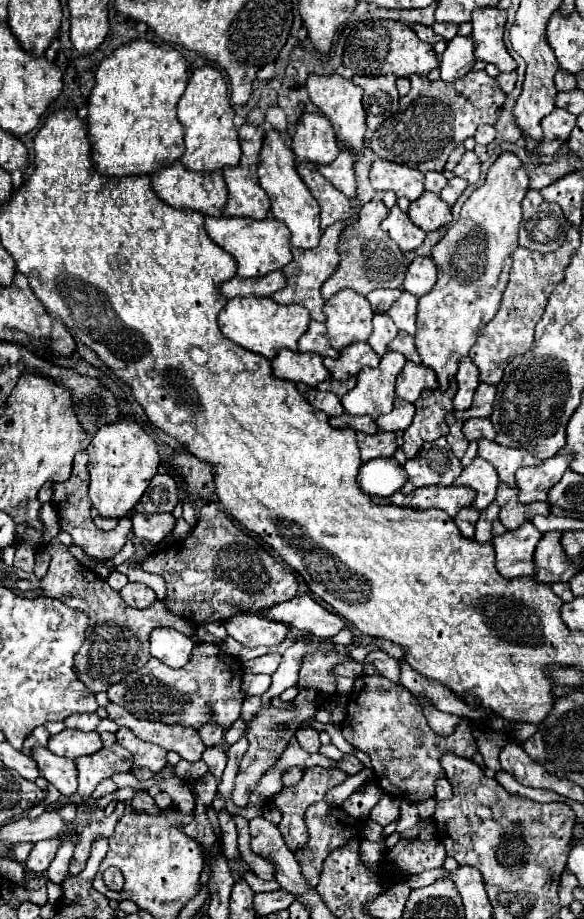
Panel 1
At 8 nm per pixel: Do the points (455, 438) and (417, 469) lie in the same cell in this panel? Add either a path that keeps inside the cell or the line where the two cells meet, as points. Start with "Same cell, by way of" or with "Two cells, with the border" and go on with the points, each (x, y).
Two cells, with the border (445, 437), (445, 439), (448, 441), (448, 444), (450, 445), (451, 451), (454, 452), (454, 454), (462, 461)

